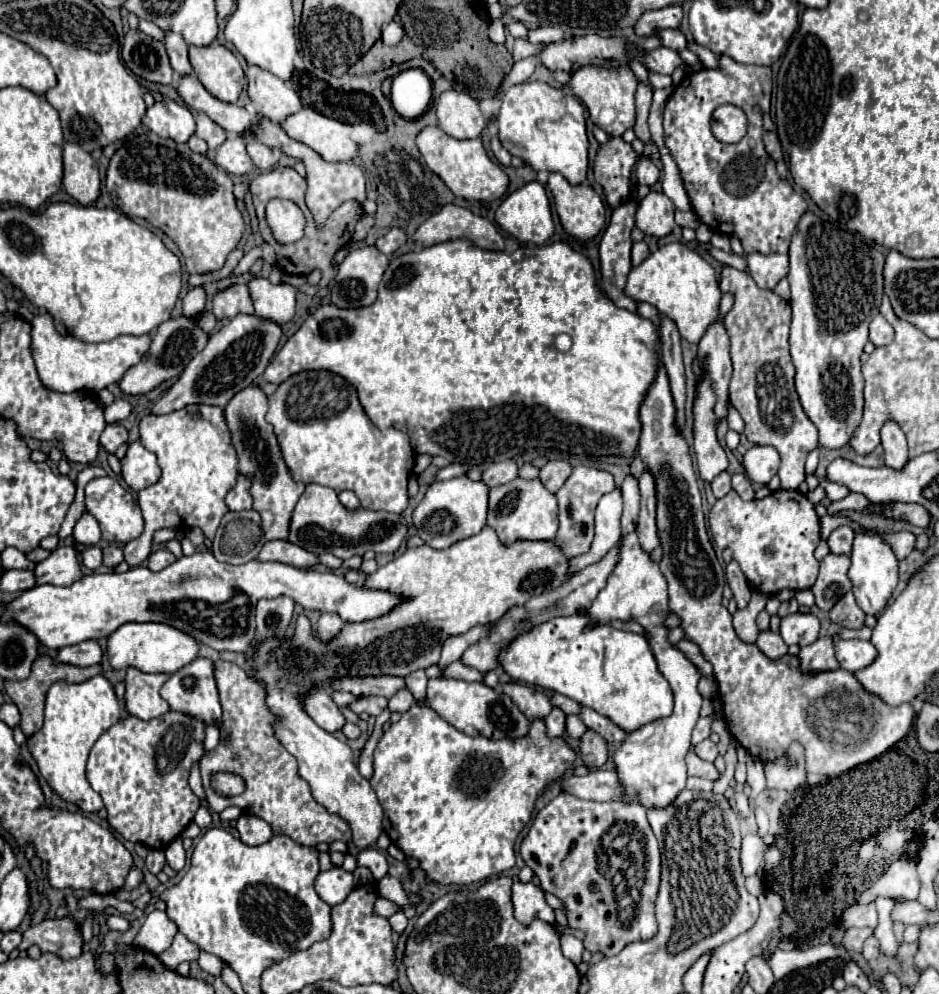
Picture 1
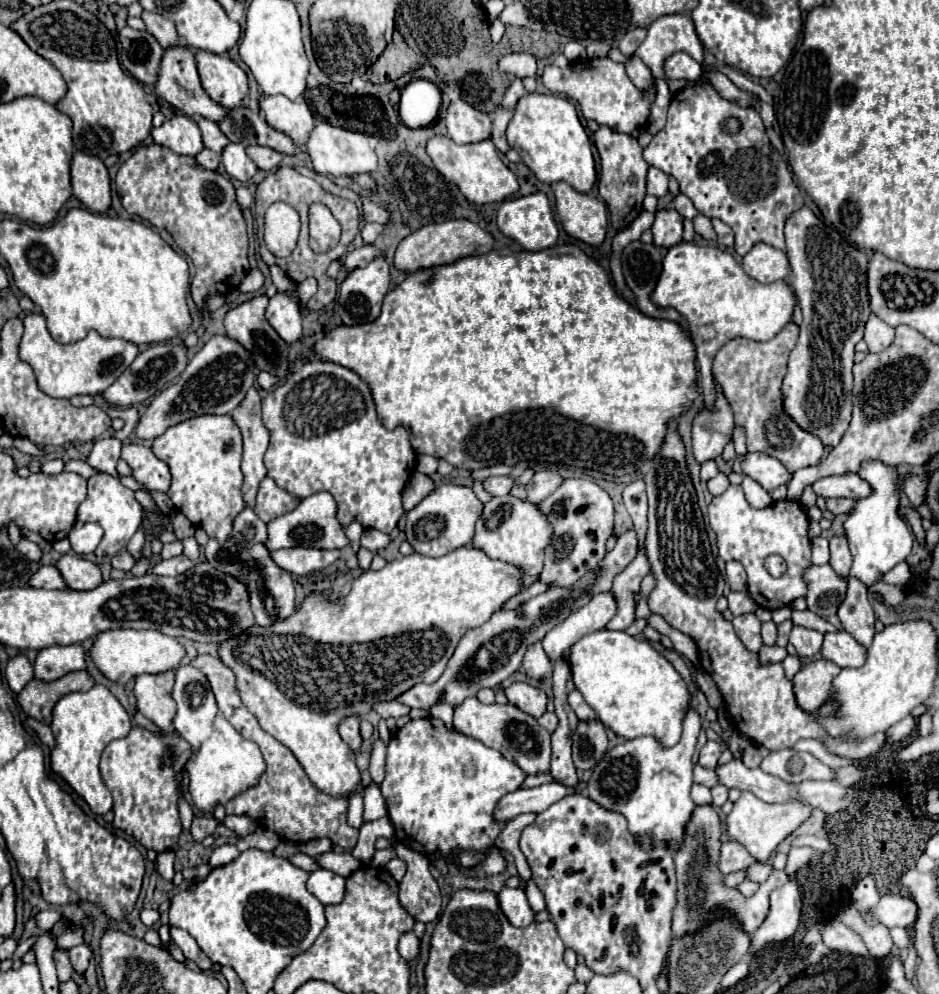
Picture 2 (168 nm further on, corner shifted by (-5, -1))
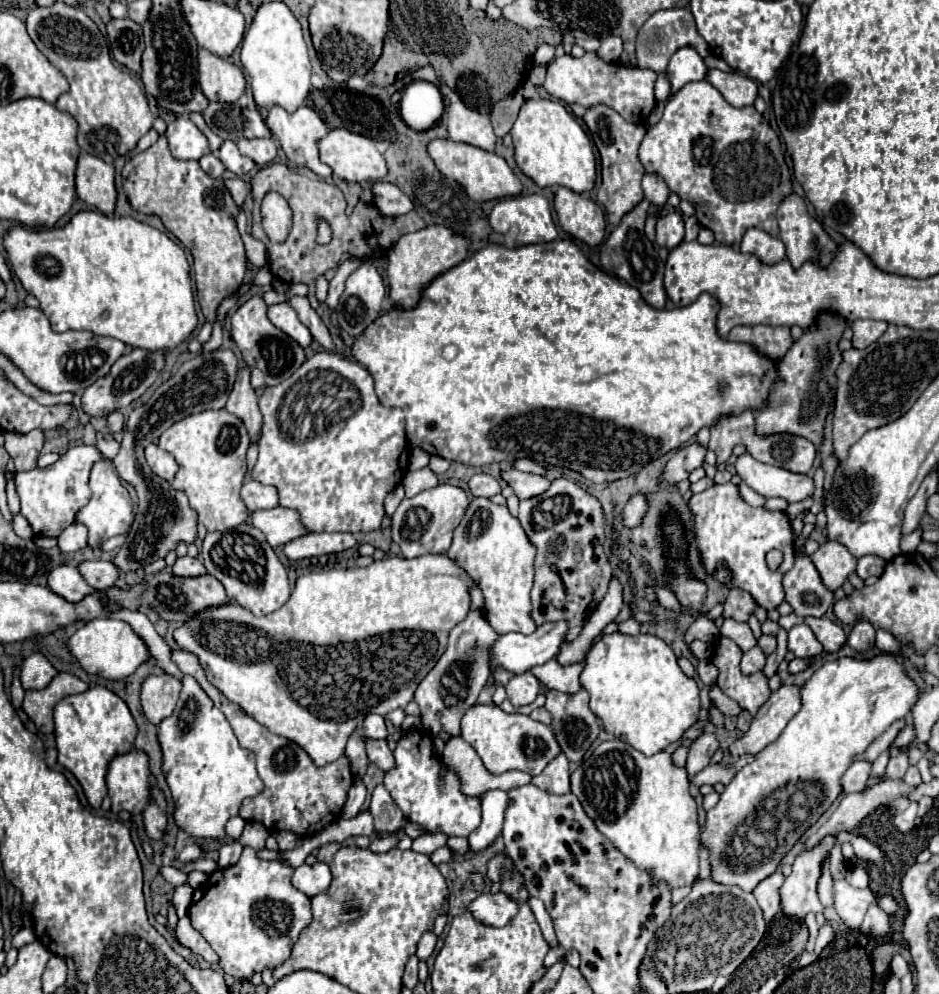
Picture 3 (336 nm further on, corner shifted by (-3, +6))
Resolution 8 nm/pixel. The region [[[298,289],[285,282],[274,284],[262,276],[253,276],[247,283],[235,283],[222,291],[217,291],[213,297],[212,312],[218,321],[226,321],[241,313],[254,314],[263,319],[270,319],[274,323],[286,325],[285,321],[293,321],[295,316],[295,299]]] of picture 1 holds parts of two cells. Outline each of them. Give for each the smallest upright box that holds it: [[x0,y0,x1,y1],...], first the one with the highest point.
[[247,276,296,326],[212,283,254,321]]

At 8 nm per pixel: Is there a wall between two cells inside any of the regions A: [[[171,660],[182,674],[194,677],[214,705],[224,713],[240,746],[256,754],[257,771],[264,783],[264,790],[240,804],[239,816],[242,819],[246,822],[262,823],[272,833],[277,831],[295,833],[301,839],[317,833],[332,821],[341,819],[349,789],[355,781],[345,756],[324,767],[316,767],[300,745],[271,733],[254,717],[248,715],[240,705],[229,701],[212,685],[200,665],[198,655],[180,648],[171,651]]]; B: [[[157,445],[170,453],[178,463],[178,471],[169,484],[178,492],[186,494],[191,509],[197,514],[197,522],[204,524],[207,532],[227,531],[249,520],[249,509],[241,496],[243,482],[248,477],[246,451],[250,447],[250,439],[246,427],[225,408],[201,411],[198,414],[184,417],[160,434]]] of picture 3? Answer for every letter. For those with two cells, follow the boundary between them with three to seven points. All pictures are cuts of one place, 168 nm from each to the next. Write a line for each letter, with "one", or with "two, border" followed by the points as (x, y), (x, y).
A: one
B: one

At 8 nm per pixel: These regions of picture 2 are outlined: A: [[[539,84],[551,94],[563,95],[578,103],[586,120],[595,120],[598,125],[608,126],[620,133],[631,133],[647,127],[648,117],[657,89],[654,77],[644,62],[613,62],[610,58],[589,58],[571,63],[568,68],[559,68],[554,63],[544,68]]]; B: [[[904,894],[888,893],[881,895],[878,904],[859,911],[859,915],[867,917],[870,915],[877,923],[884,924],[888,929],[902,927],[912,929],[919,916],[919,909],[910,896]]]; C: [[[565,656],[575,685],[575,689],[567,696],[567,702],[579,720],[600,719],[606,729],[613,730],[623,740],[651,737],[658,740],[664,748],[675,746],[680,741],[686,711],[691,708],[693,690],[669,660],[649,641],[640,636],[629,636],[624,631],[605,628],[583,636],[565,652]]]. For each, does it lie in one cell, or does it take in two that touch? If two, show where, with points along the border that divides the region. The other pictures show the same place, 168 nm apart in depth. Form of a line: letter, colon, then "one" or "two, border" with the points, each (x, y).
A: two, border (625, 65), (625, 74), (639, 89), (645, 89), (653, 81)
B: one
C: two, border (575, 689), (581, 693), (583, 699), (598, 718)

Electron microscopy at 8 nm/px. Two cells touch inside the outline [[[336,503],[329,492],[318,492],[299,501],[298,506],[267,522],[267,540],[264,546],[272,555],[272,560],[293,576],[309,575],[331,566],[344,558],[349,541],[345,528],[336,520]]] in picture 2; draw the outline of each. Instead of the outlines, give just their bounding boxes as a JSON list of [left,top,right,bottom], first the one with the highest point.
[[264,492,349,553],[272,546,344,576]]

